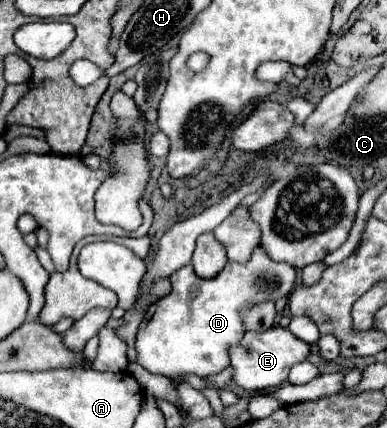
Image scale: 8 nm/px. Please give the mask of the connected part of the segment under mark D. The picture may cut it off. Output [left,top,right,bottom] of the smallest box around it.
[136,247,298,377]

